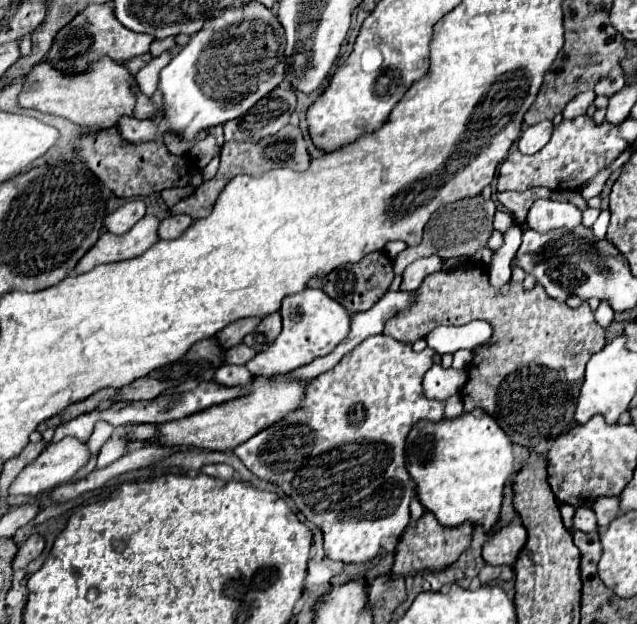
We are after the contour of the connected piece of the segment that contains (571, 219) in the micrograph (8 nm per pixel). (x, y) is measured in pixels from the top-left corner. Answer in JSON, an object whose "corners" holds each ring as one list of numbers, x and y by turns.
{"corners":[[536,200,528,212,528,228,536,232,550,232,556,228,574,228,582,220,582,212,570,202]]}

